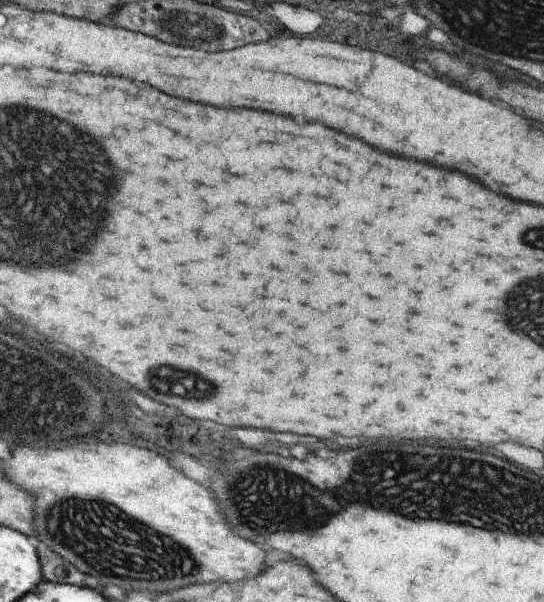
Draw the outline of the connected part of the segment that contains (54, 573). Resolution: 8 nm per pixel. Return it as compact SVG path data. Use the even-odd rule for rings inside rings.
M35 542L34 547L43 579L70 585L83 584L83 574L71 568L67 562L59 560L60 557L43 546L43 543Z

